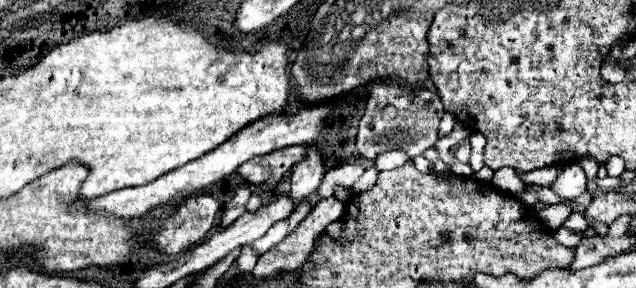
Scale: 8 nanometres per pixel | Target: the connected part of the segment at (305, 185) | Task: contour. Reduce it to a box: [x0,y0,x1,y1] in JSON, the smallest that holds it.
[290,145,326,203]

